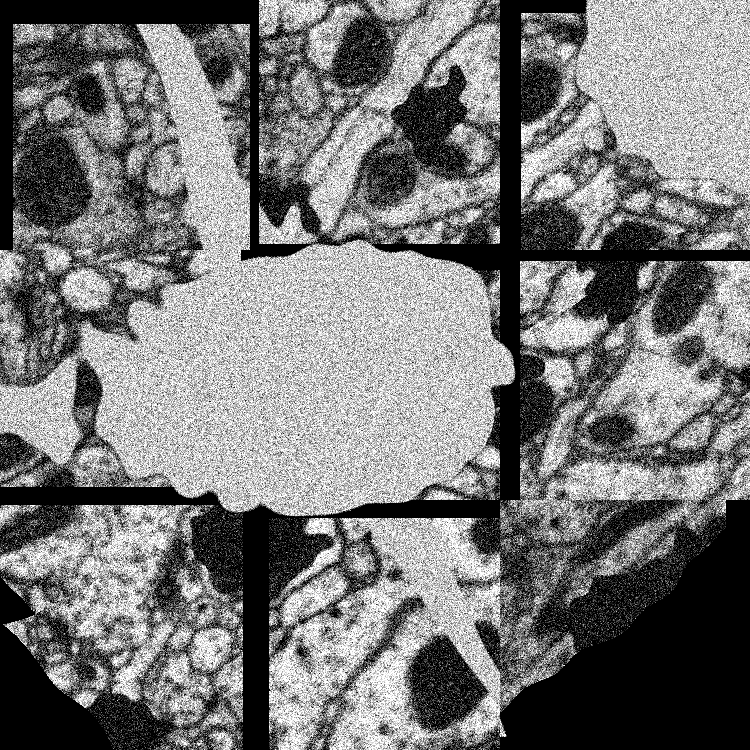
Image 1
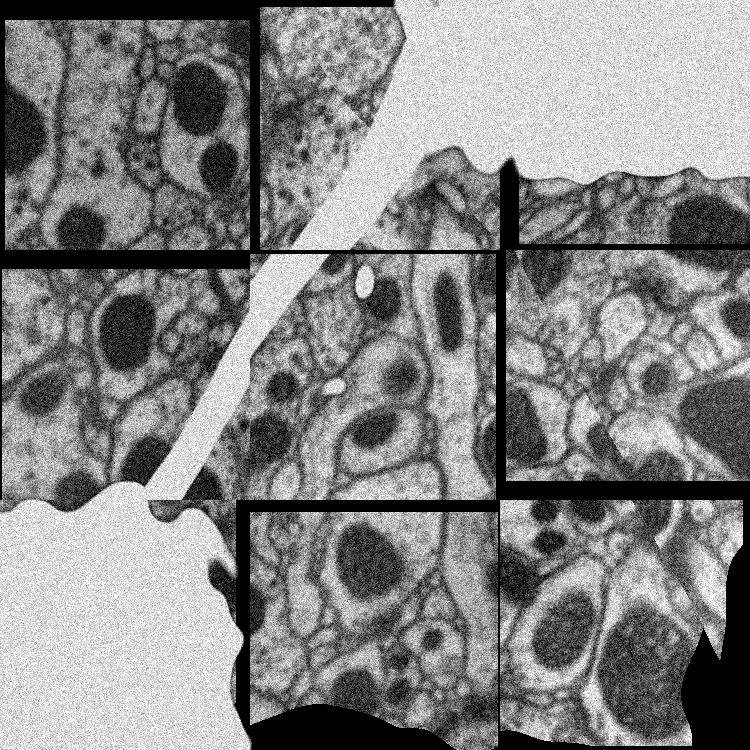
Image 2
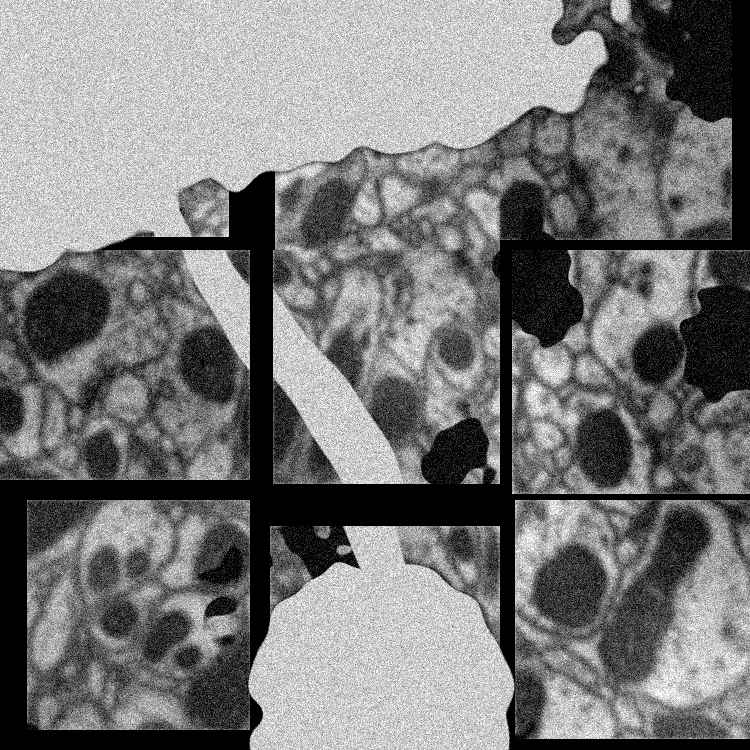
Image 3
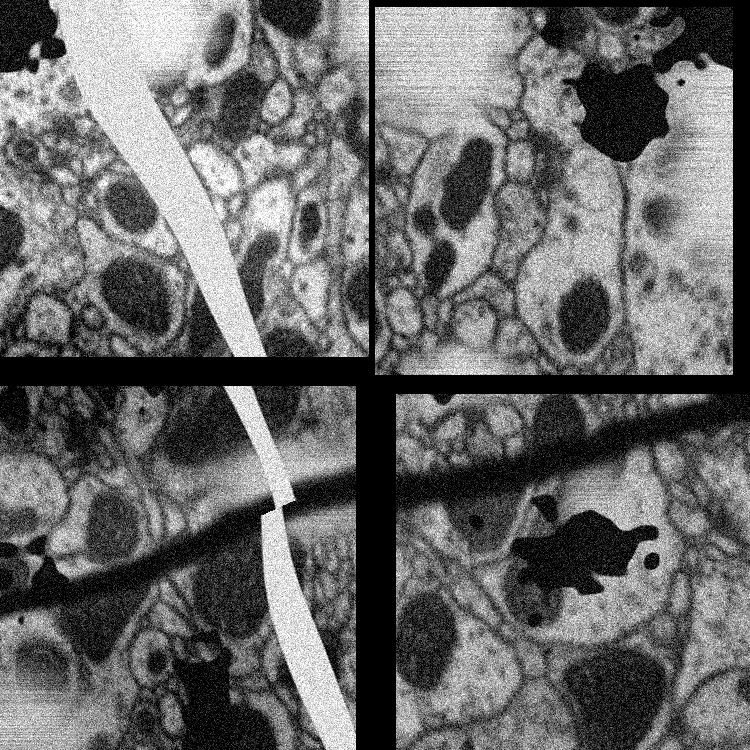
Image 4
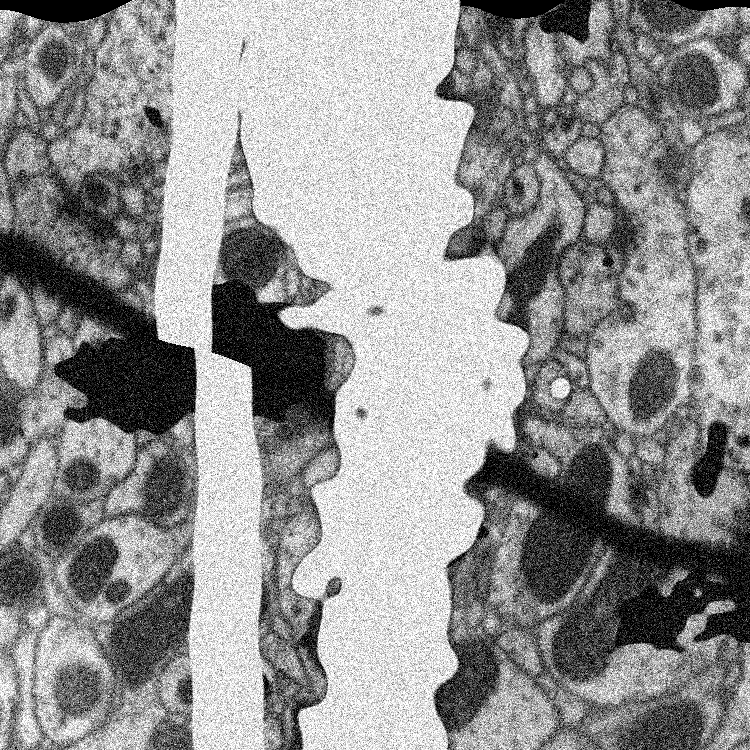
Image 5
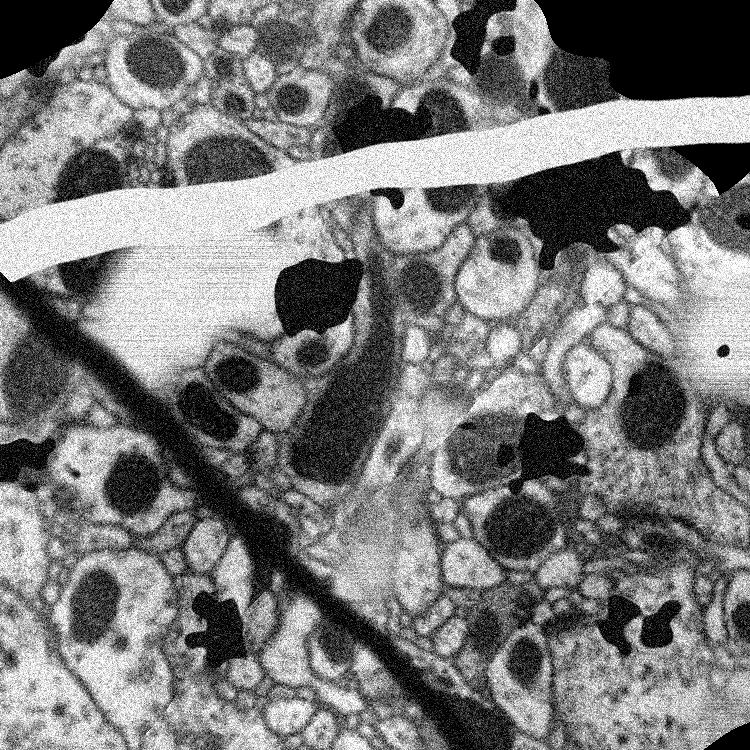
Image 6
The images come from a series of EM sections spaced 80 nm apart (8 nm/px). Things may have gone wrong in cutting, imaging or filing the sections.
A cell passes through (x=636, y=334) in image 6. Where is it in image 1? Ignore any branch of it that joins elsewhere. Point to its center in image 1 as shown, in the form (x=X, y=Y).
(x=130, y=73)

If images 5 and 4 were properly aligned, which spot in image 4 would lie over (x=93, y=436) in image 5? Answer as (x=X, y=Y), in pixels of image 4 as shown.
(x=19, y=478)

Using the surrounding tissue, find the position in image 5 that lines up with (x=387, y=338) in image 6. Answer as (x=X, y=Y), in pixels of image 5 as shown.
(x=267, y=448)

